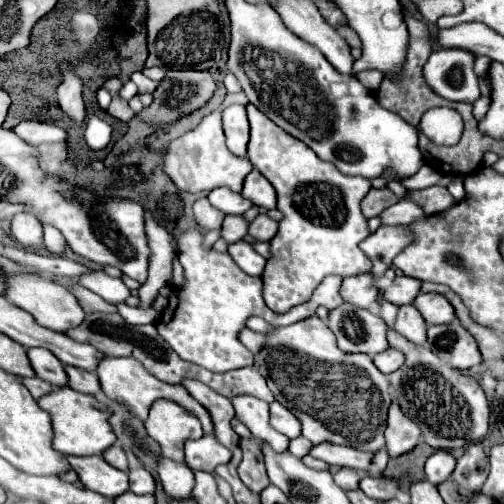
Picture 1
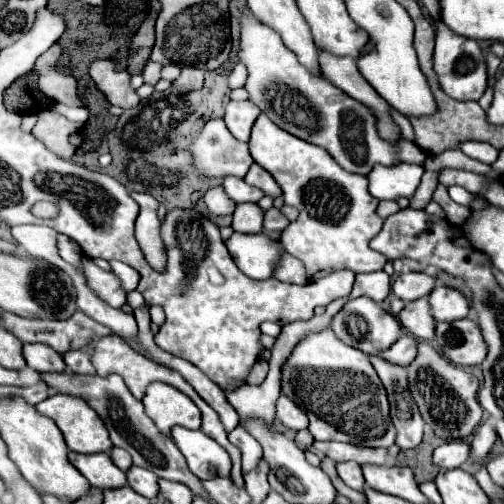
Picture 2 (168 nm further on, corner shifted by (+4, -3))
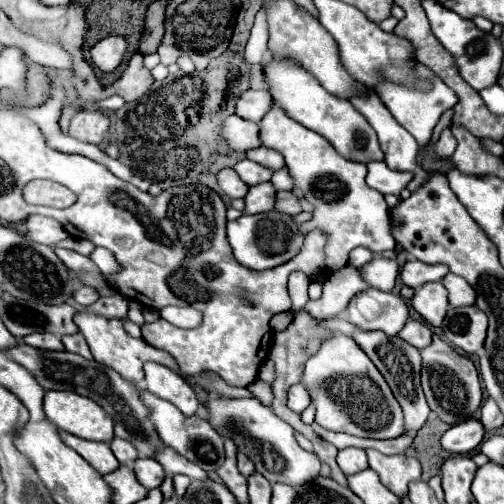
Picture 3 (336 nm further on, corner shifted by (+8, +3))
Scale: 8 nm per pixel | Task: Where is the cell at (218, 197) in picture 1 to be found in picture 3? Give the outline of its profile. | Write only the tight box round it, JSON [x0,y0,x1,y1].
[232,159,272,187]

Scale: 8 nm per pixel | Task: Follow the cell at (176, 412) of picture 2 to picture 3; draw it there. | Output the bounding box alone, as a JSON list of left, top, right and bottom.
[144,363,198,417]

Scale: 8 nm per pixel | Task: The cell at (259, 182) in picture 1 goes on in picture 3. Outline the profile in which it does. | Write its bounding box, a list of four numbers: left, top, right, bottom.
[246,147,284,171]

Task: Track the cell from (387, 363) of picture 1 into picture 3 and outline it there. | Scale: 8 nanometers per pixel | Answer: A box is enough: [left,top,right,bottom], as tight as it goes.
[398,321,432,349]

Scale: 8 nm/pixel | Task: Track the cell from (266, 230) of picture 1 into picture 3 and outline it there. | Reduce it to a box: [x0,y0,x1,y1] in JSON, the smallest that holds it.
[274,191,302,215]

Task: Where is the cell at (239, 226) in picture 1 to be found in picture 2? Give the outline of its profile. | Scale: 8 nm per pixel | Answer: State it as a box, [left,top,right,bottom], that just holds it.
[232,203,264,233]

